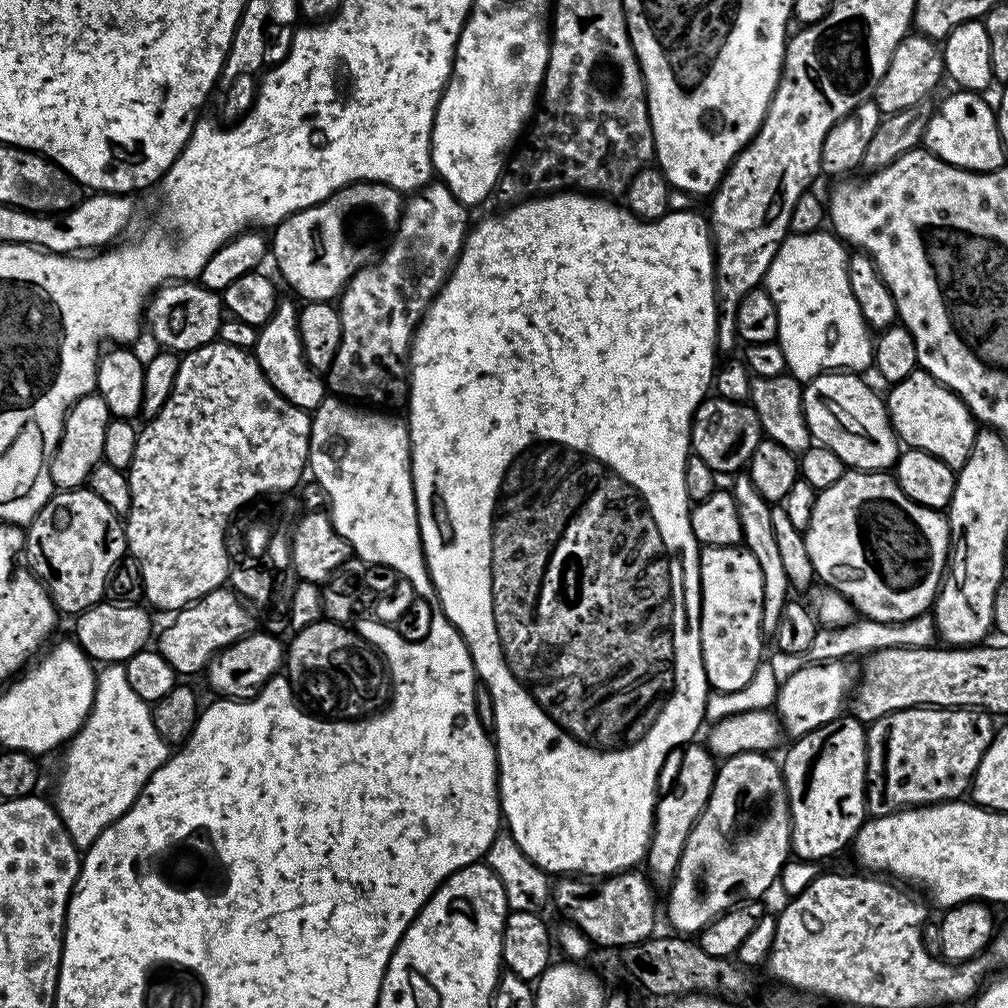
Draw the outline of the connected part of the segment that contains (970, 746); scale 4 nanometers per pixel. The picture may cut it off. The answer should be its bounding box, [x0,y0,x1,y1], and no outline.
[866,707,994,806]

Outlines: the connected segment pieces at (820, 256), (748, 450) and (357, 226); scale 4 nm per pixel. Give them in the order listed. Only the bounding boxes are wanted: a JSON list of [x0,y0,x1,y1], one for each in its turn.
[[766,230,868,382],[690,398,761,474],[270,182,401,302]]

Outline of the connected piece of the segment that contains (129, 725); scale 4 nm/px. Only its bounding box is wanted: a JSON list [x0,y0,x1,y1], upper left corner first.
[54,663,170,850]

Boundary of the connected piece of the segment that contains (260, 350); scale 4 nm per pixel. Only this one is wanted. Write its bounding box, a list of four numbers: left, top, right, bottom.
[254,299,326,410]

